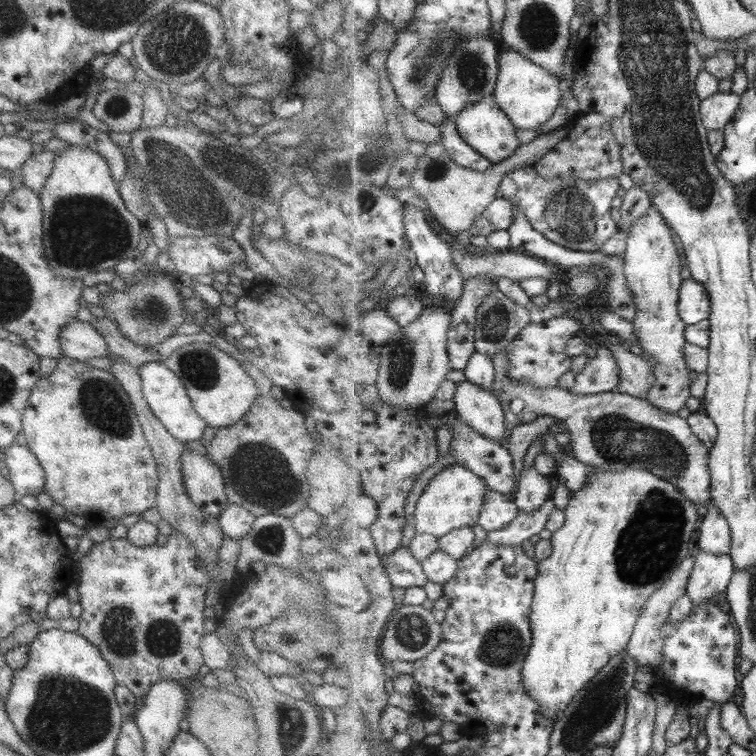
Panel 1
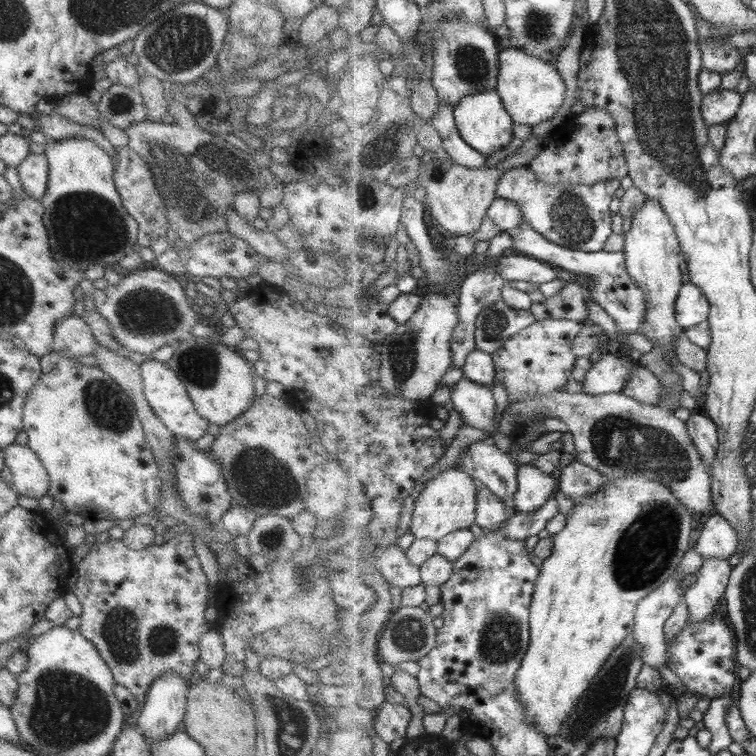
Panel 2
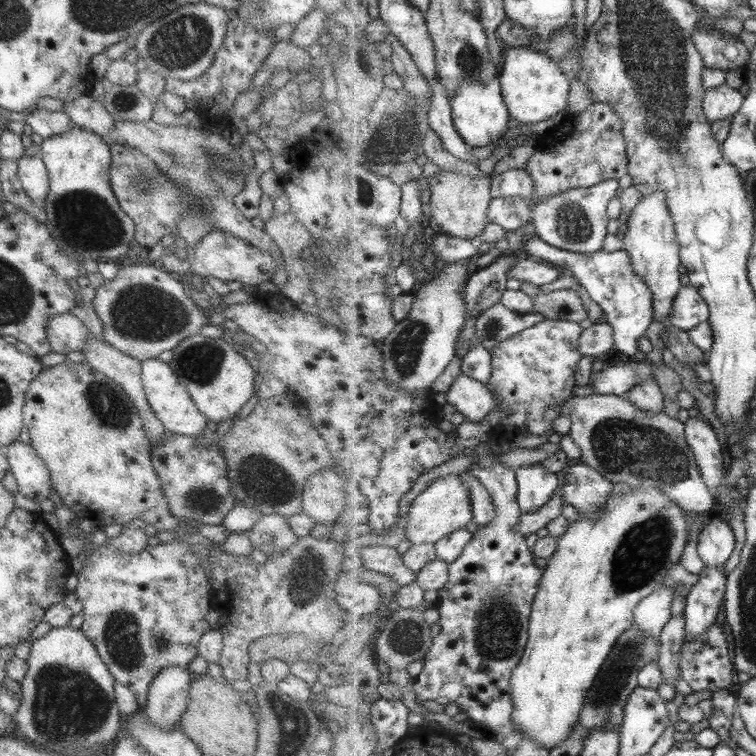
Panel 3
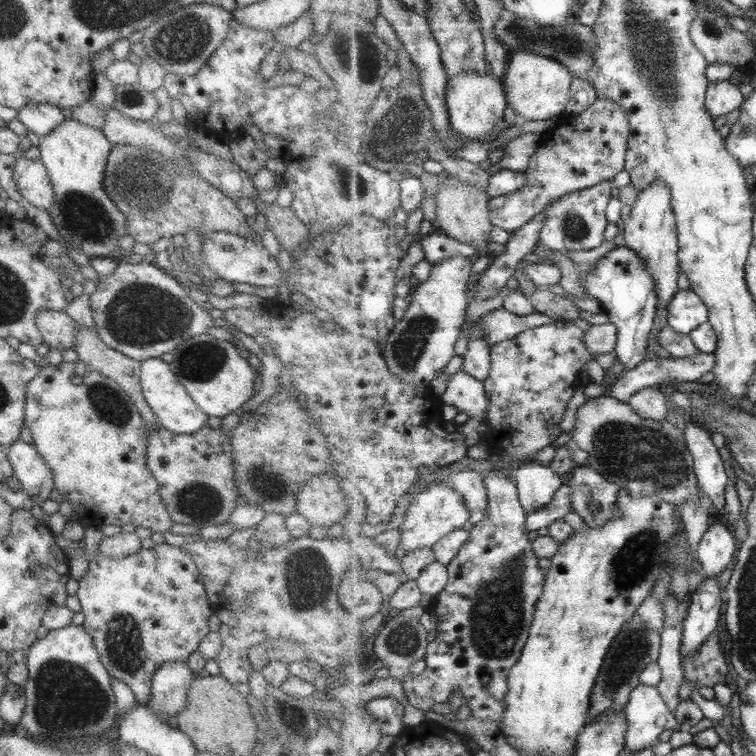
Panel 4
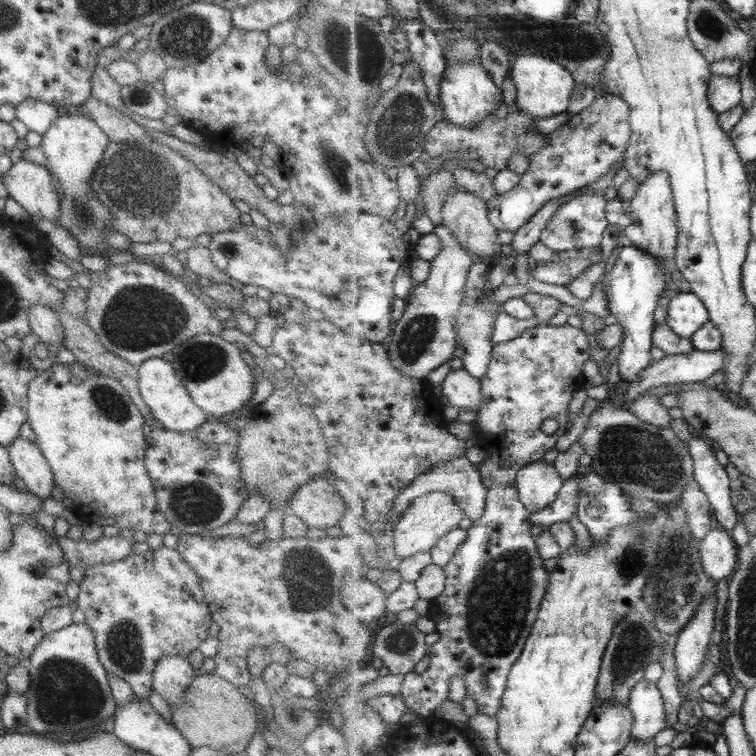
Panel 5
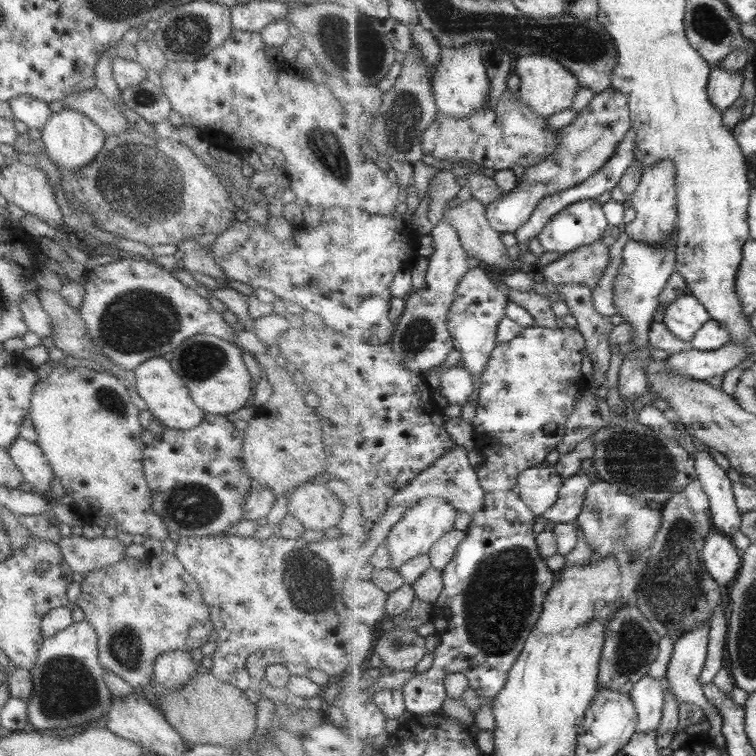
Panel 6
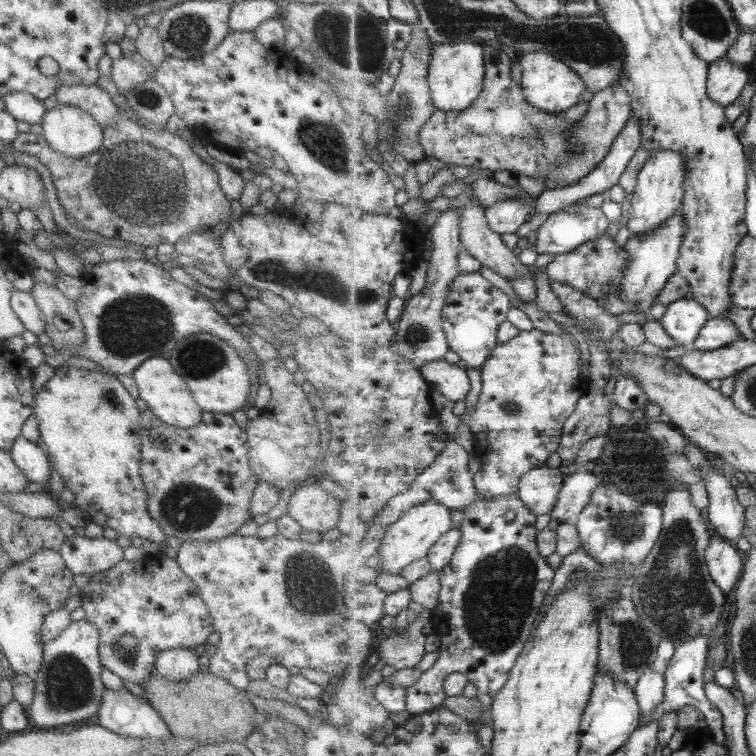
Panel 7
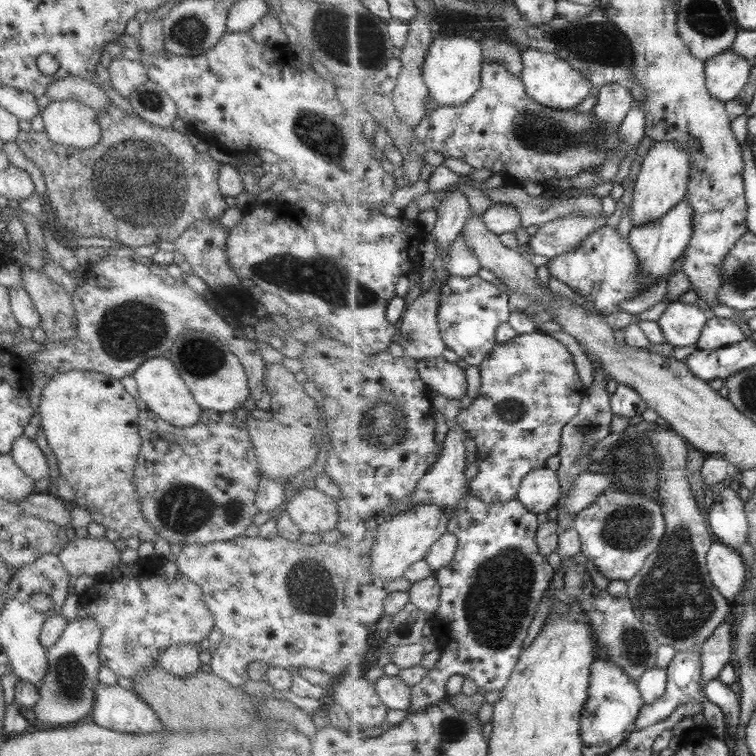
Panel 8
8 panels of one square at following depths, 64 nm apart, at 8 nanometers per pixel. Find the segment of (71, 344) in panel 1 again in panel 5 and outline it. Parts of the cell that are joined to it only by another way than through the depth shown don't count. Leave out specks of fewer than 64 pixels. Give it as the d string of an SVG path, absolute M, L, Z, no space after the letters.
M35 304L27 310L31 332L44 343L58 344L63 336L63 327L57 313L50 307Z

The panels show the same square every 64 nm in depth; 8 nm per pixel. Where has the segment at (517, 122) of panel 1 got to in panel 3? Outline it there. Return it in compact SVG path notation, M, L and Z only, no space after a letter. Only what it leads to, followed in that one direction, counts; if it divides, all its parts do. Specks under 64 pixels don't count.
M508 48L504 52L503 68L499 72L505 102L510 115L523 124L537 124L553 118L567 108L571 80L563 74L557 62L530 48Z

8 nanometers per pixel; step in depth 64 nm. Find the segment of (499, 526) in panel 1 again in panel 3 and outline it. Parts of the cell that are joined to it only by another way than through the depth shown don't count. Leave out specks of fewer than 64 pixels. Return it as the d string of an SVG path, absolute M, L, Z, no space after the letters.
M467 472L461 474L465 481L465 489L469 489L473 503L473 522L479 527L488 526L497 518L496 506L493 503L493 495L487 487L477 478Z

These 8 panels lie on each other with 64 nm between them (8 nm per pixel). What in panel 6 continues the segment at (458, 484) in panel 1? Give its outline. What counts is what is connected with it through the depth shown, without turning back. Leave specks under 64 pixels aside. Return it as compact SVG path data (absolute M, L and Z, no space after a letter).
M441 496L427 497L419 501L412 509L404 514L402 520L393 528L391 535L386 539L385 556L382 563L399 570L401 565L421 555L429 555L433 545L436 545L445 534L455 530L455 522L459 518L458 508L454 507Z

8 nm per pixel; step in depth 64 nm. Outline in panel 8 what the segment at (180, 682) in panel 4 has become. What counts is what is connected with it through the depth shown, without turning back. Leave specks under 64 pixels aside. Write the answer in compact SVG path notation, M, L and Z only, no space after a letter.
M195 643L169 646L159 655L157 666L173 677L189 677L203 667L199 653Z

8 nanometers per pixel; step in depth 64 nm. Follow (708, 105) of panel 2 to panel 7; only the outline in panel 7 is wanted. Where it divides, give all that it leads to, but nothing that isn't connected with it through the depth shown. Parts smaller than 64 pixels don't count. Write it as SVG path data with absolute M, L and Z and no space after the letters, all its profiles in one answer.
M726 56L711 63L708 74L709 96L721 106L731 106L749 84L751 71L750 66L731 63Z

